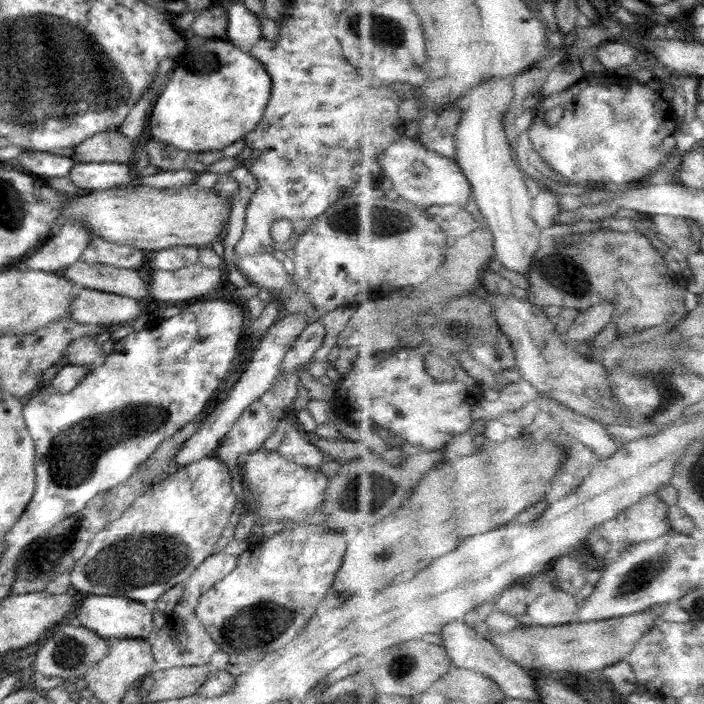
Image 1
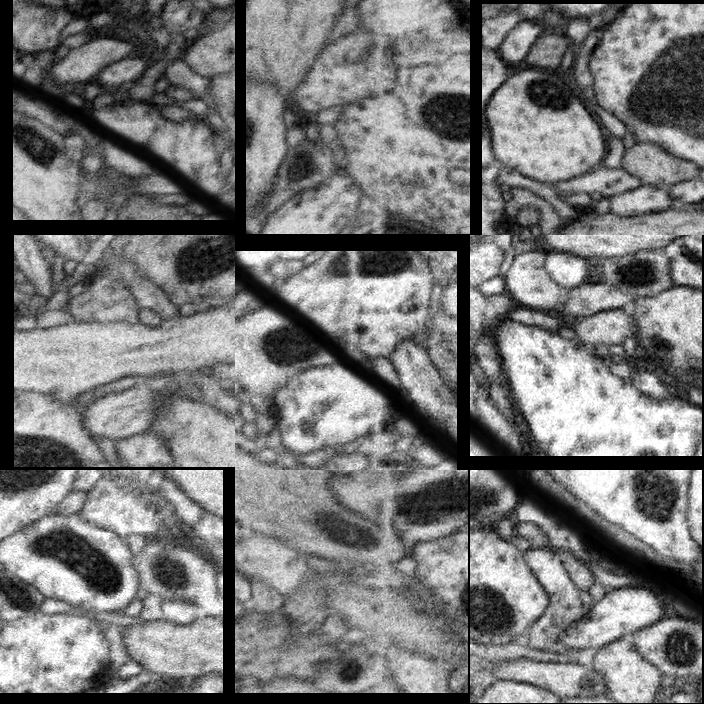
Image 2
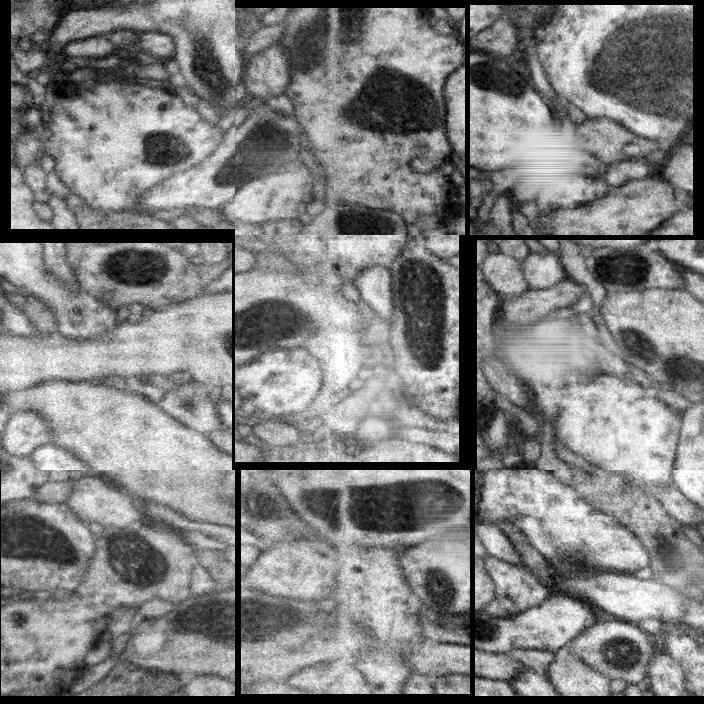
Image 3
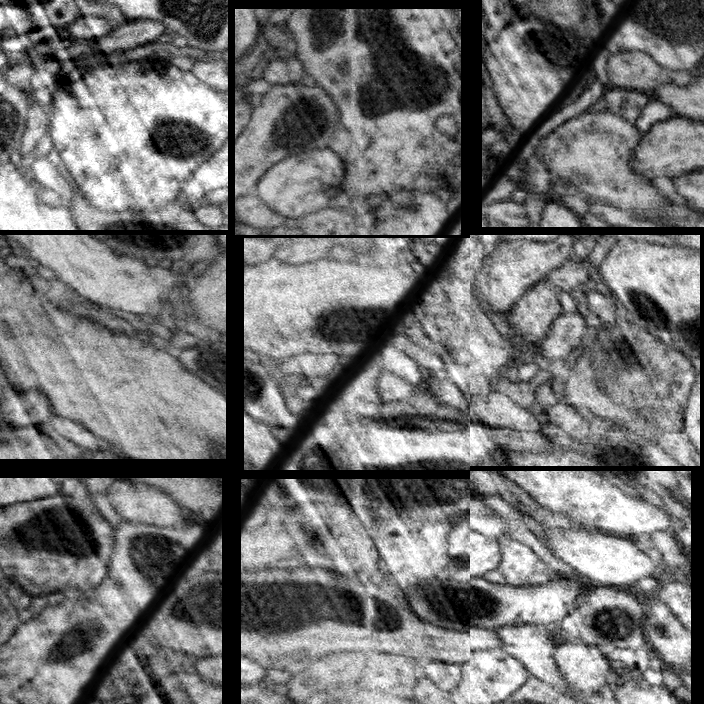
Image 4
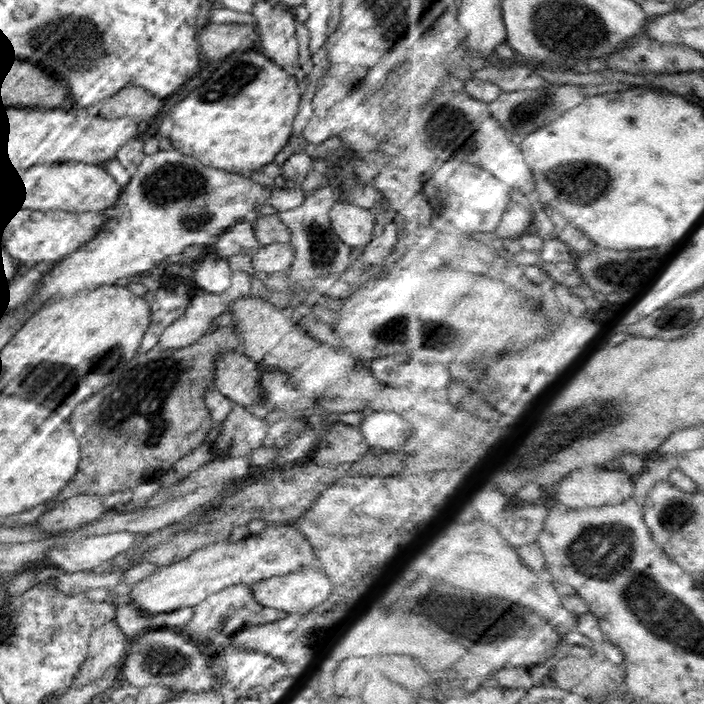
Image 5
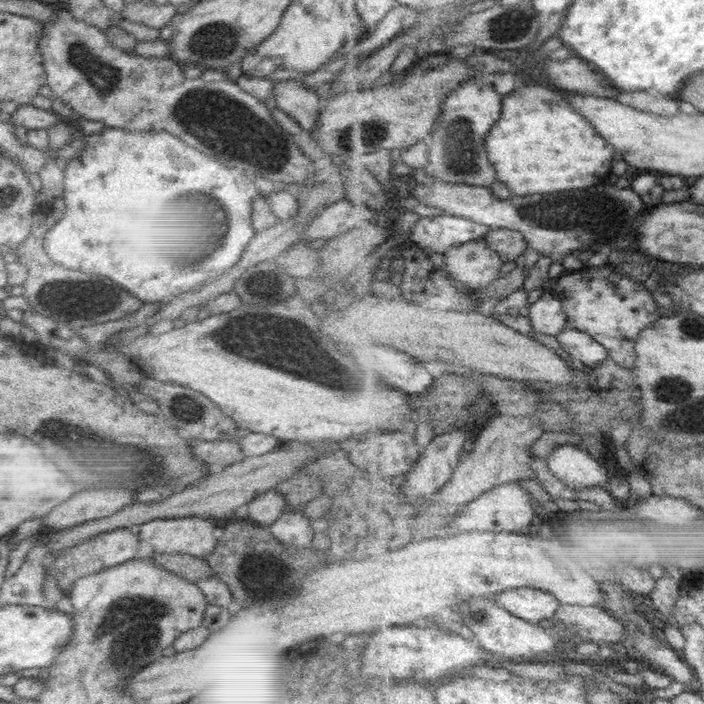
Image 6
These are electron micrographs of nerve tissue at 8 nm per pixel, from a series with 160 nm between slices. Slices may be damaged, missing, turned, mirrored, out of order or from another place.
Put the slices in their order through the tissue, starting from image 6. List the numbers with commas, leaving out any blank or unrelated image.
6, 5, 4, 3, 2, 1

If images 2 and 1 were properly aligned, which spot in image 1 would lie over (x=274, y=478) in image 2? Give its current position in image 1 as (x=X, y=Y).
(x=472, y=483)

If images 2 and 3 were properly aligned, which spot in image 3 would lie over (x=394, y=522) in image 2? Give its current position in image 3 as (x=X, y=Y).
(x=353, y=523)

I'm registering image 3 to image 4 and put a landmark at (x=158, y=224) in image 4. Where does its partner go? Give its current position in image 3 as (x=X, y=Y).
(x=135, y=255)

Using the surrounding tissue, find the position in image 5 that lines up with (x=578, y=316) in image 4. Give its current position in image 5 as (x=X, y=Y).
(x=181, y=355)

